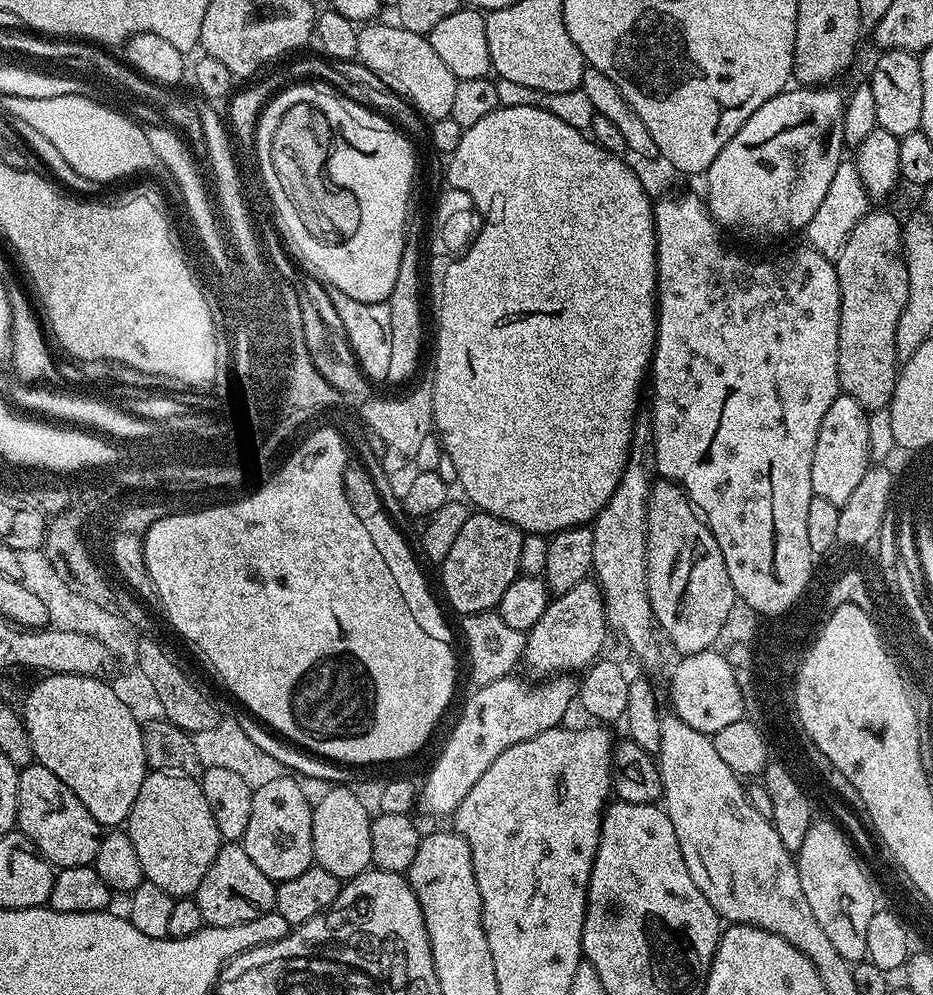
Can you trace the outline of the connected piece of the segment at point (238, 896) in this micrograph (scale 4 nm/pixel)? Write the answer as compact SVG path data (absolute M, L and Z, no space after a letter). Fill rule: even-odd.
M228 842L220 847L210 870L206 870L206 878L202 878L202 886L198 886L195 897L198 910L202 910L202 918L208 926L238 926L238 922L250 922L262 914L273 911L276 907L276 884L254 862L250 862L250 854L239 843Z

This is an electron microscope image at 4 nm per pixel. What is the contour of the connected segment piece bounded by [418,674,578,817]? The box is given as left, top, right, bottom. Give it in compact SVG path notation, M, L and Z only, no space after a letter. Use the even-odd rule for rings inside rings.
M513 674L498 678L498 682L479 685L468 696L468 701L464 704L464 709L460 712L460 717L456 720L456 725L452 728L452 733L448 736L448 741L444 744L444 749L440 752L440 757L432 764L432 769L428 772L428 777L418 788L418 804L422 809L425 808L432 816L451 817L455 813L457 806L470 794L470 789L486 770L510 746L522 742L526 738L534 738L534 734L542 734L542 730L561 727L565 723L564 715L568 712L568 707L574 704L578 696L578 680L572 674L556 674L545 684L540 684L537 688L531 688L524 680L519 680L519 675Z

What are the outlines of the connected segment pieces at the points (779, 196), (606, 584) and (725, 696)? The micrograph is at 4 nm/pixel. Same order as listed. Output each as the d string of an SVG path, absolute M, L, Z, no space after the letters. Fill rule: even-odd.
M840 86L789 87L770 98L770 102L762 102L762 106L746 118L742 130L718 150L718 158L710 162L706 173L706 203L709 214L721 229L733 228L748 236L788 236L791 232L805 231L826 197L826 190L846 152L842 134L846 92L836 87Z
M636 462L629 463L624 469L622 478L606 506L596 515L591 525L594 538L594 558L592 559L592 572L594 579L600 586L600 592L604 596L604 609L608 615L608 627L613 633L624 636L628 648L640 660L648 660L656 652L656 640L652 637L654 632L654 617L650 598L648 597L648 579L646 578L646 550L648 549L648 490L650 479L648 472L642 465Z
M723 651L690 652L679 659L672 668L672 681L668 684L671 711L675 716L682 718L686 726L710 737L723 727L730 726L730 722L745 719L742 690L738 688L734 670Z

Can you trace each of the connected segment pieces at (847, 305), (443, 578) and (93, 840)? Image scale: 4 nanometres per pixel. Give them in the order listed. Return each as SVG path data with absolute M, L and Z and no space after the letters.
M869 211L834 260L840 287L840 387L843 395L853 396L868 412L887 408L898 375L894 338L898 320L892 320L892 238L900 238L901 231L901 221L890 213Z
M473 511L467 518L458 538L454 538L454 546L450 546L450 554L446 554L444 563L439 565L440 584L444 587L444 596L454 611L460 612L461 617L473 616L475 612L490 612L499 605L502 594L506 594L506 586L514 582L521 575L520 558L522 556L522 542L525 533L515 528L489 512Z
M33 762L19 769L19 773L16 811L19 832L57 869L95 865L102 839L102 825L93 818L90 810L78 802L62 778L54 778L46 766Z

